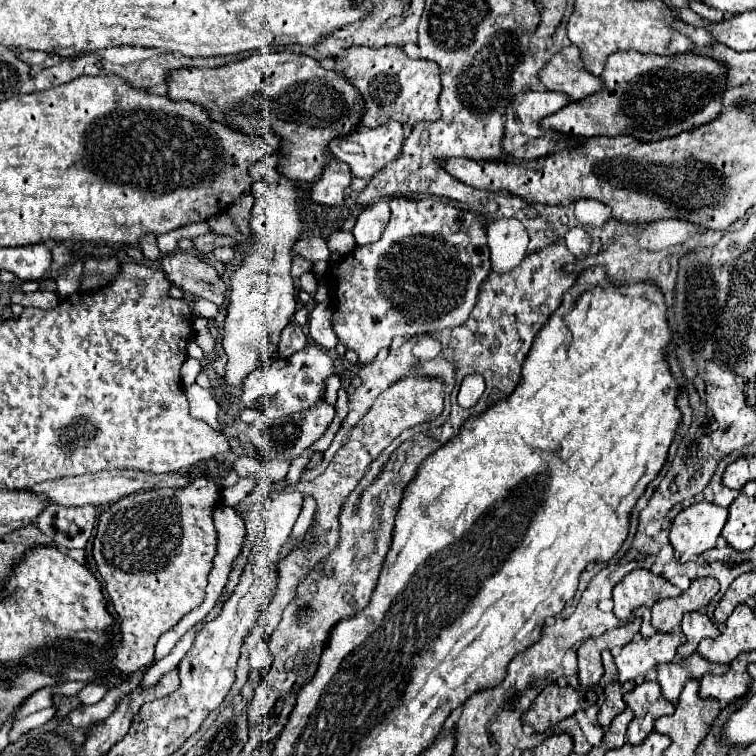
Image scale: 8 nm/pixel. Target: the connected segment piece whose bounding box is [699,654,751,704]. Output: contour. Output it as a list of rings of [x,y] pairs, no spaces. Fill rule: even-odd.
[[[741,654],[731,662],[731,668],[727,674],[723,674],[723,676],[705,674],[701,678],[699,696],[717,698],[721,704],[731,704],[731,702],[739,700],[741,696],[747,694],[747,690],[751,686],[751,676],[747,672],[747,664],[749,662],[747,662],[745,654]]]

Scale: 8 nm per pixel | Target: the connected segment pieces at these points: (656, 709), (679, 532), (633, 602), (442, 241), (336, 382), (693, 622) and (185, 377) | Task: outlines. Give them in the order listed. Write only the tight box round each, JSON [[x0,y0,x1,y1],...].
[[623,680,675,744],[669,502,727,562],[613,570,681,620],[327,198,491,362],[324,374,341,406],[677,612,721,658],[181,358,201,388]]

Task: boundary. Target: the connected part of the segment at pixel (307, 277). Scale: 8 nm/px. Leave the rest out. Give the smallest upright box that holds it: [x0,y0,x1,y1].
[299,272,317,298]

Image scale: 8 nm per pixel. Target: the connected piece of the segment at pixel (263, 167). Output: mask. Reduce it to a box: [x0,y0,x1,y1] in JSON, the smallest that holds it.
[221,152,303,392]

